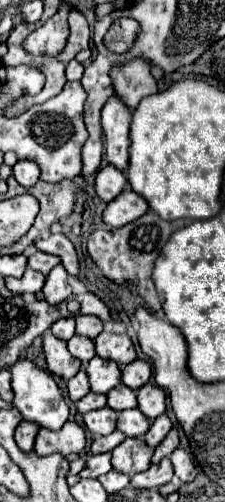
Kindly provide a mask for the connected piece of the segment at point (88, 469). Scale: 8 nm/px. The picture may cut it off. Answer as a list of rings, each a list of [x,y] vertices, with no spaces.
[[[108,452],[98,454],[98,456],[90,454],[86,458],[86,466],[80,472],[80,478],[98,478],[98,476],[110,472],[110,470],[112,470],[112,464],[110,464],[110,454]]]

